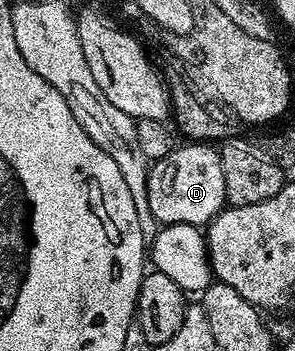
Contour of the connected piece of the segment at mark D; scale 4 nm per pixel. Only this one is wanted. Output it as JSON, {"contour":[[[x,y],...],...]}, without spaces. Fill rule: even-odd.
{"contour":[[[186,143],[183,149],[182,146],[175,148],[174,152],[161,162],[160,167],[151,168],[148,172],[148,203],[152,215],[163,226],[209,226],[227,204],[224,167],[220,167],[219,150],[210,143]]]}

